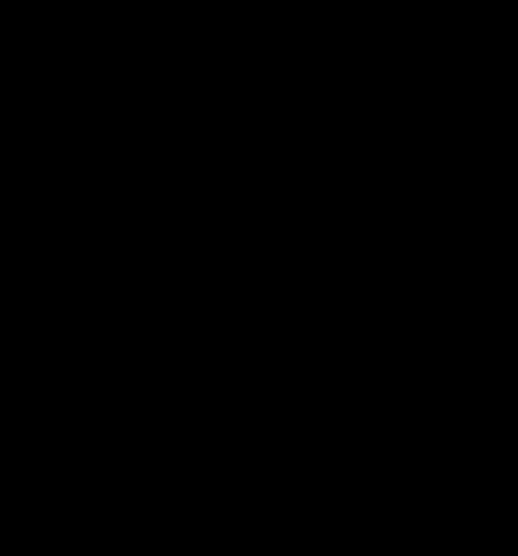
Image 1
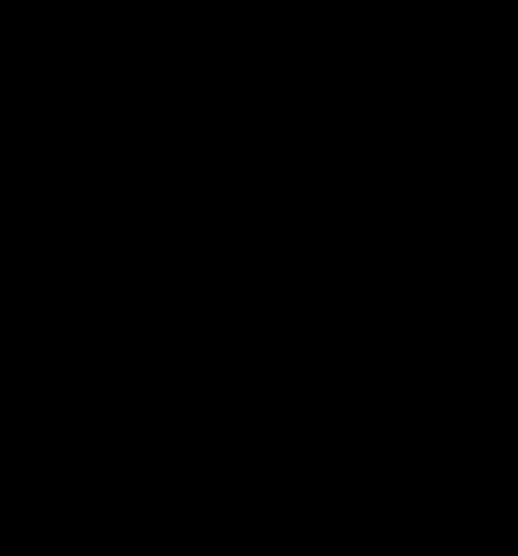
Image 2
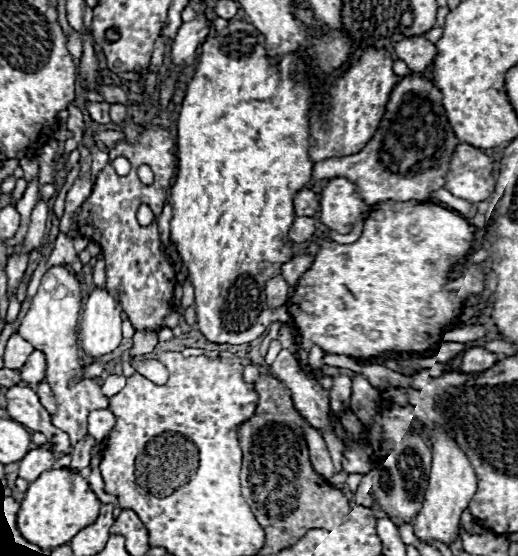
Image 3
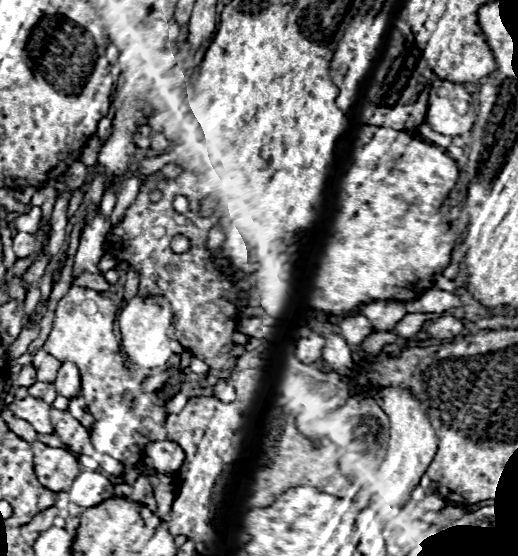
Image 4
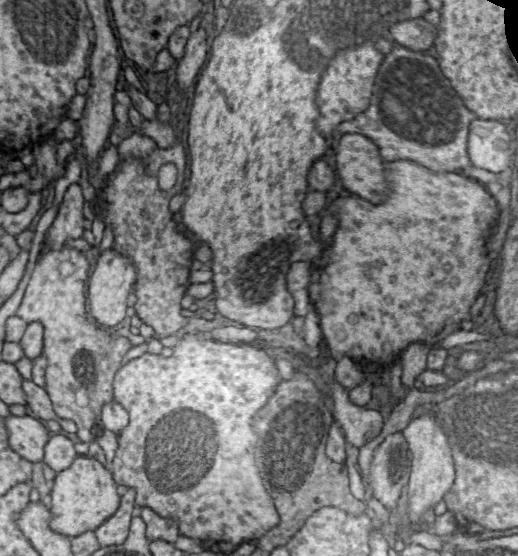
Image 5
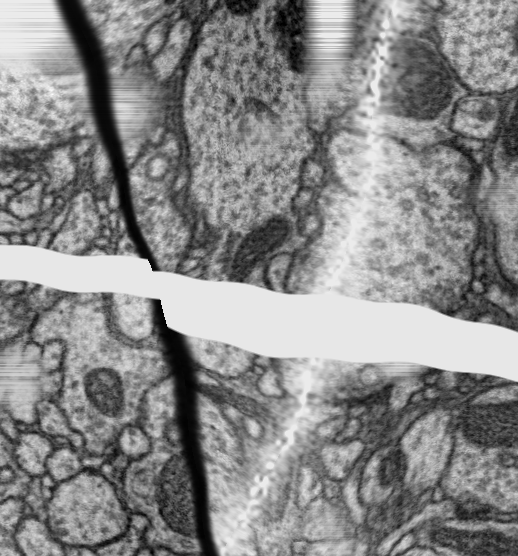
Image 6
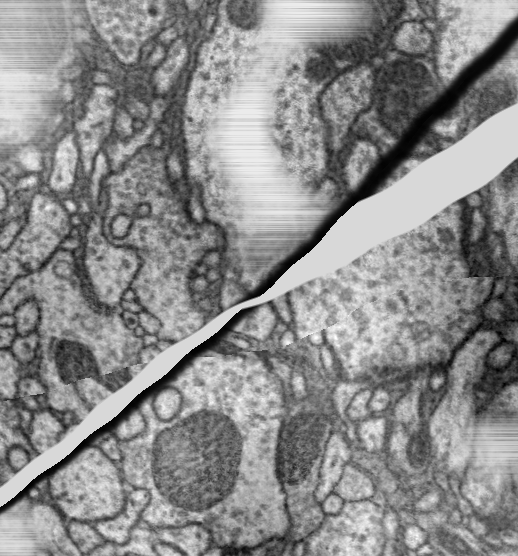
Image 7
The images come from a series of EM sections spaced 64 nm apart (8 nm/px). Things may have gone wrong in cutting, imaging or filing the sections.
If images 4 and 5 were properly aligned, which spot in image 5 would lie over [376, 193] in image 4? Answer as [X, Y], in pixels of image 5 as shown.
[422, 232]

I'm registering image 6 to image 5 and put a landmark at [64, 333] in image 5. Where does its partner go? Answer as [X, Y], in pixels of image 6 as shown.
[83, 355]

